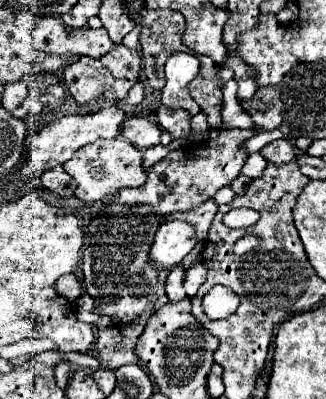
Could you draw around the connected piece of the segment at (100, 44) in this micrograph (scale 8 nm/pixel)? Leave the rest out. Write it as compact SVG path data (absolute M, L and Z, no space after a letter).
M42 17L32 37L34 37L34 47L48 55L78 53L78 55L102 57L114 47L104 27L76 29L70 32L66 31L62 21L56 17Z

